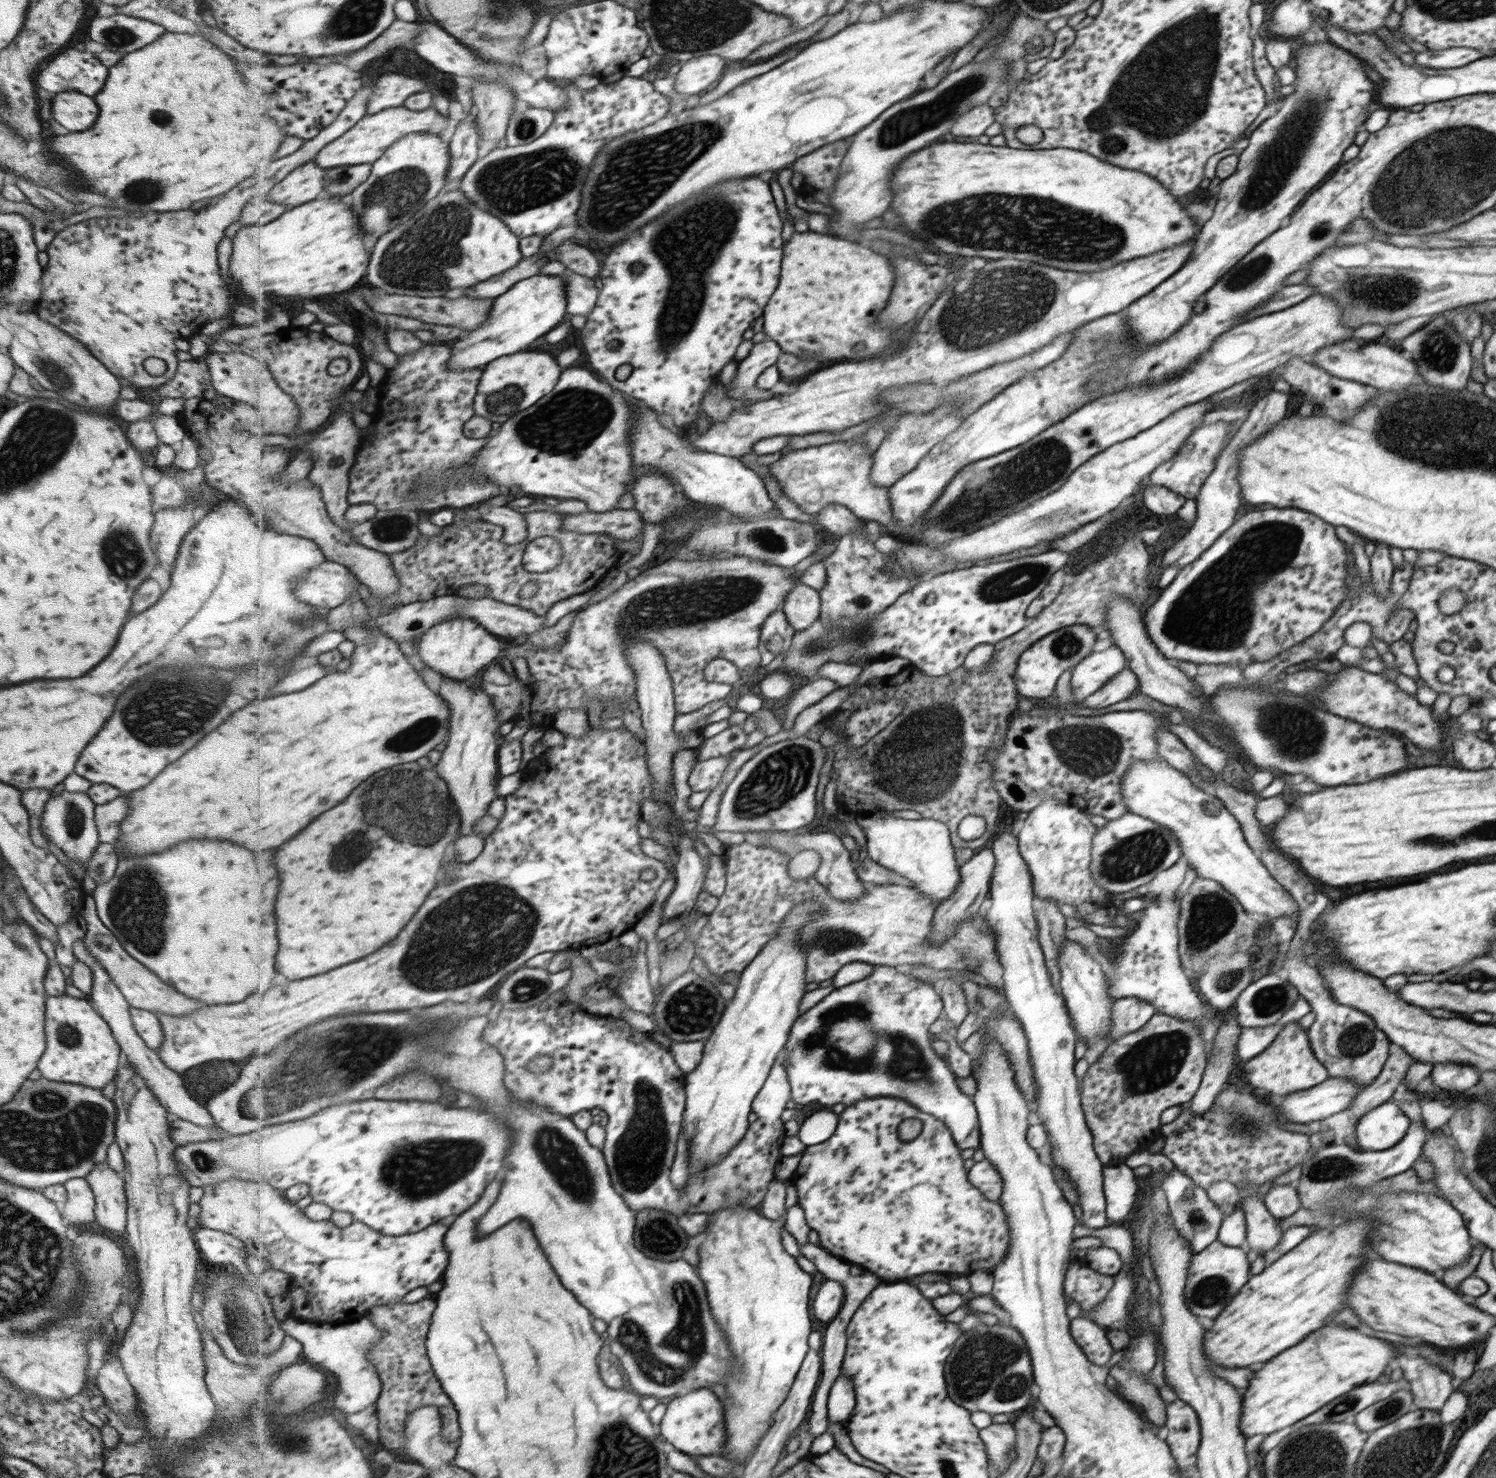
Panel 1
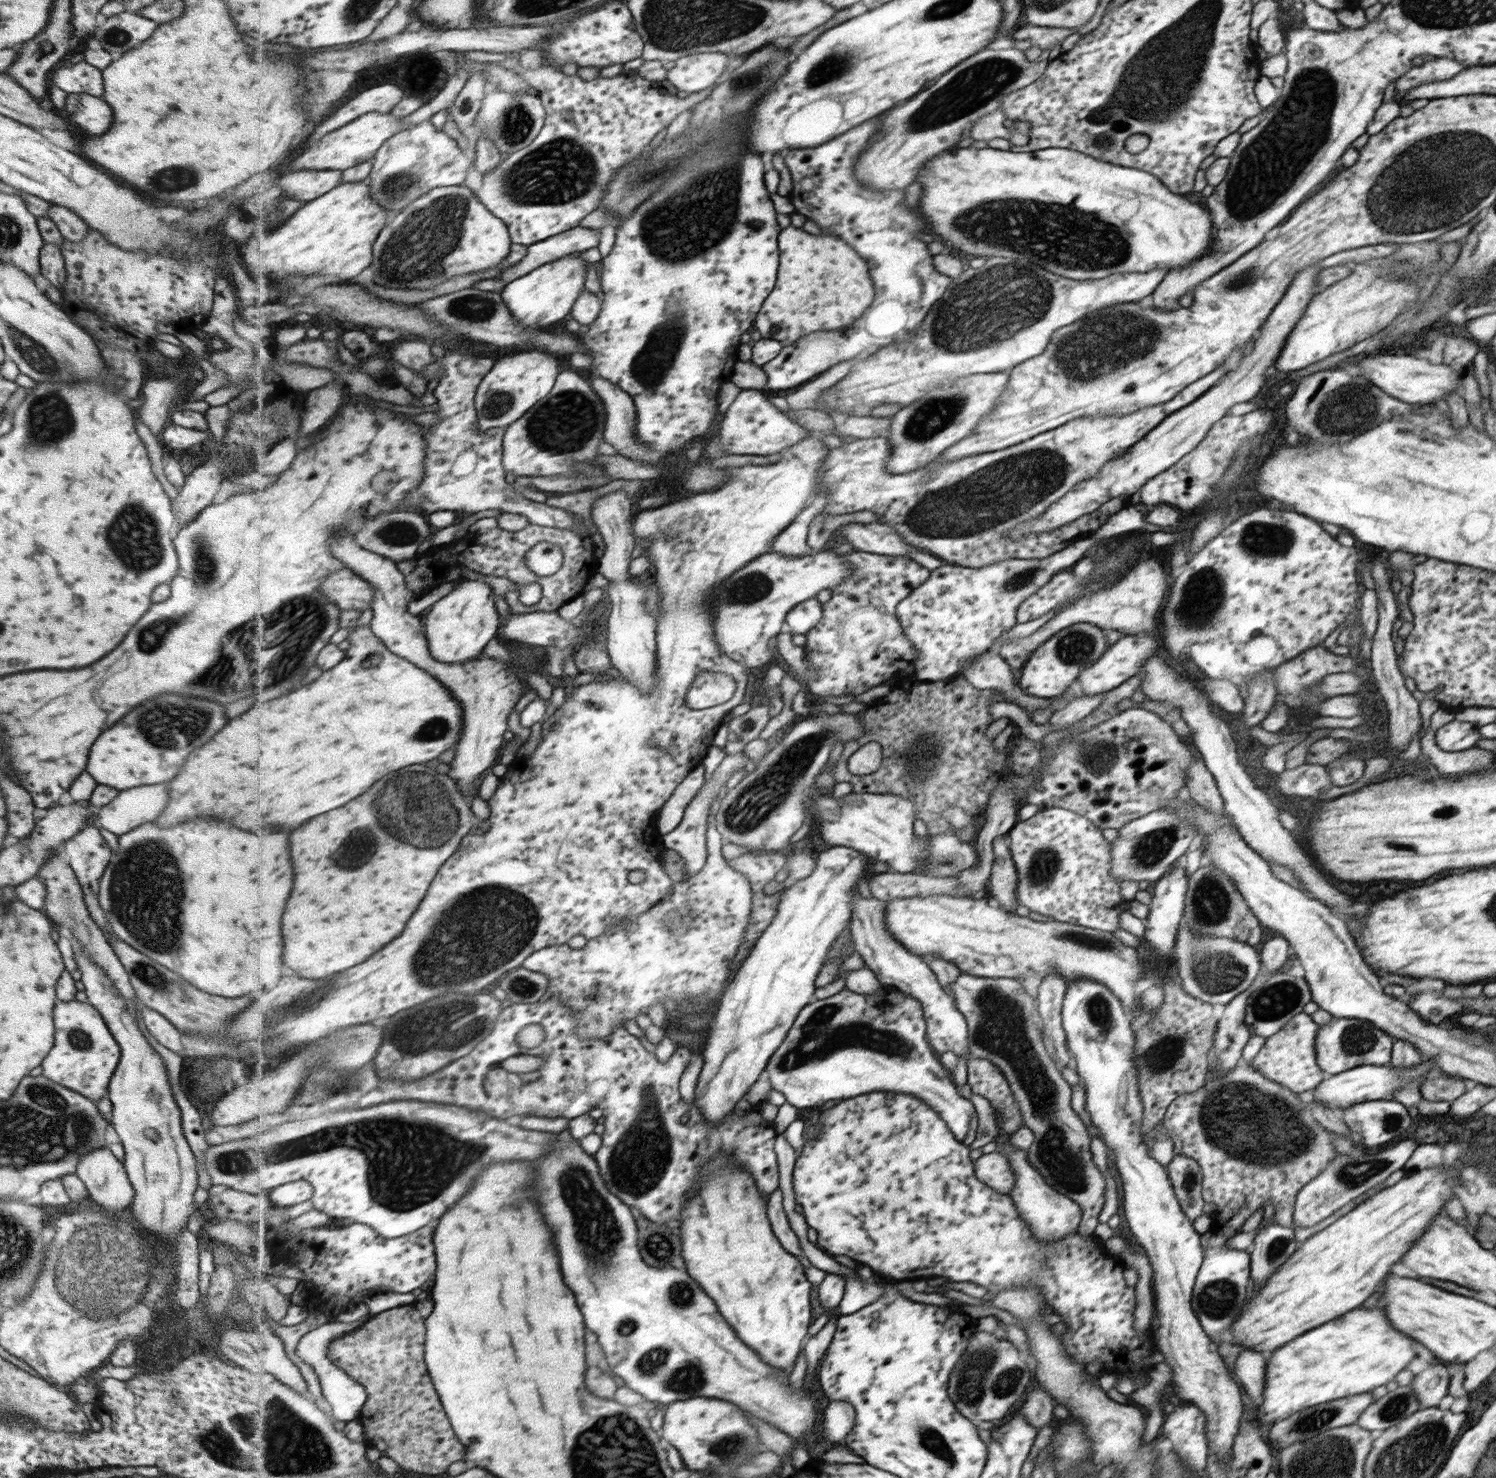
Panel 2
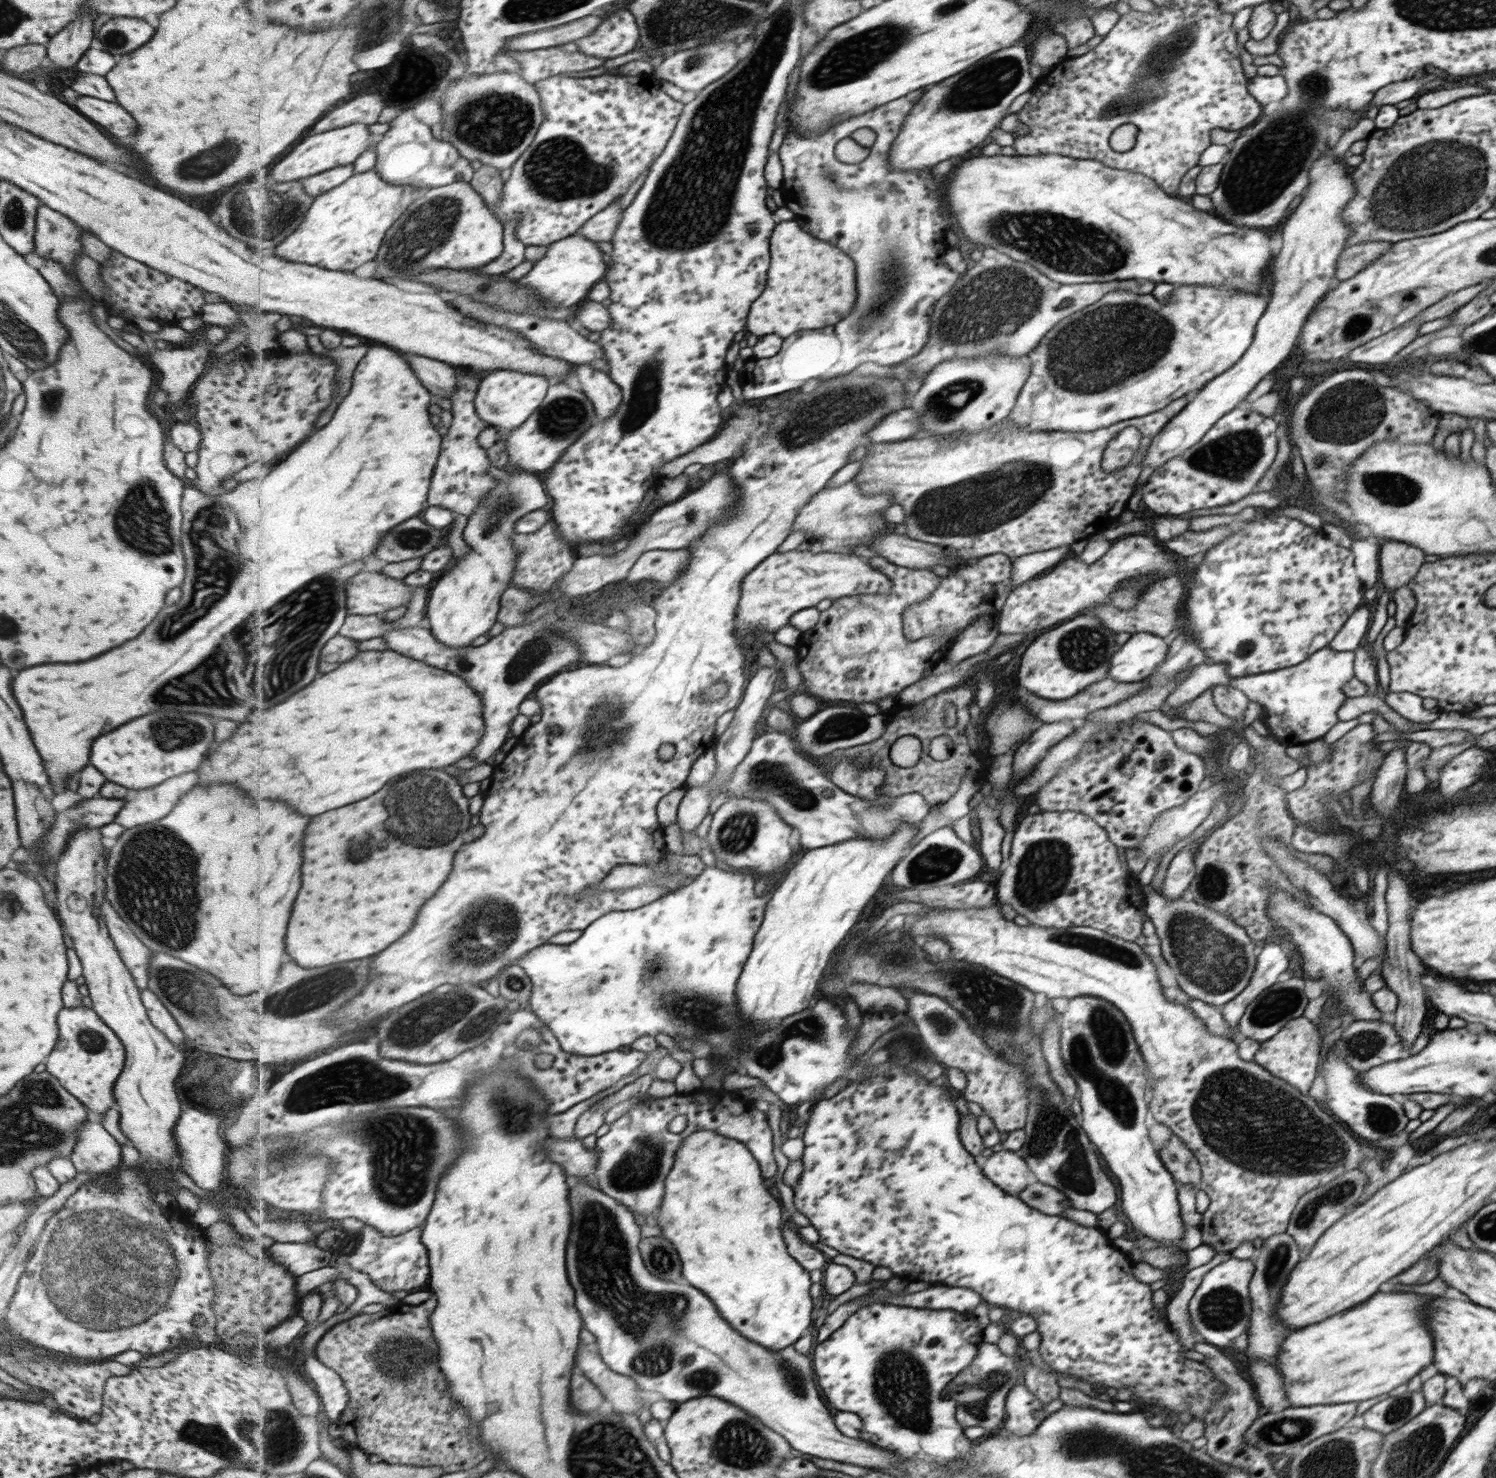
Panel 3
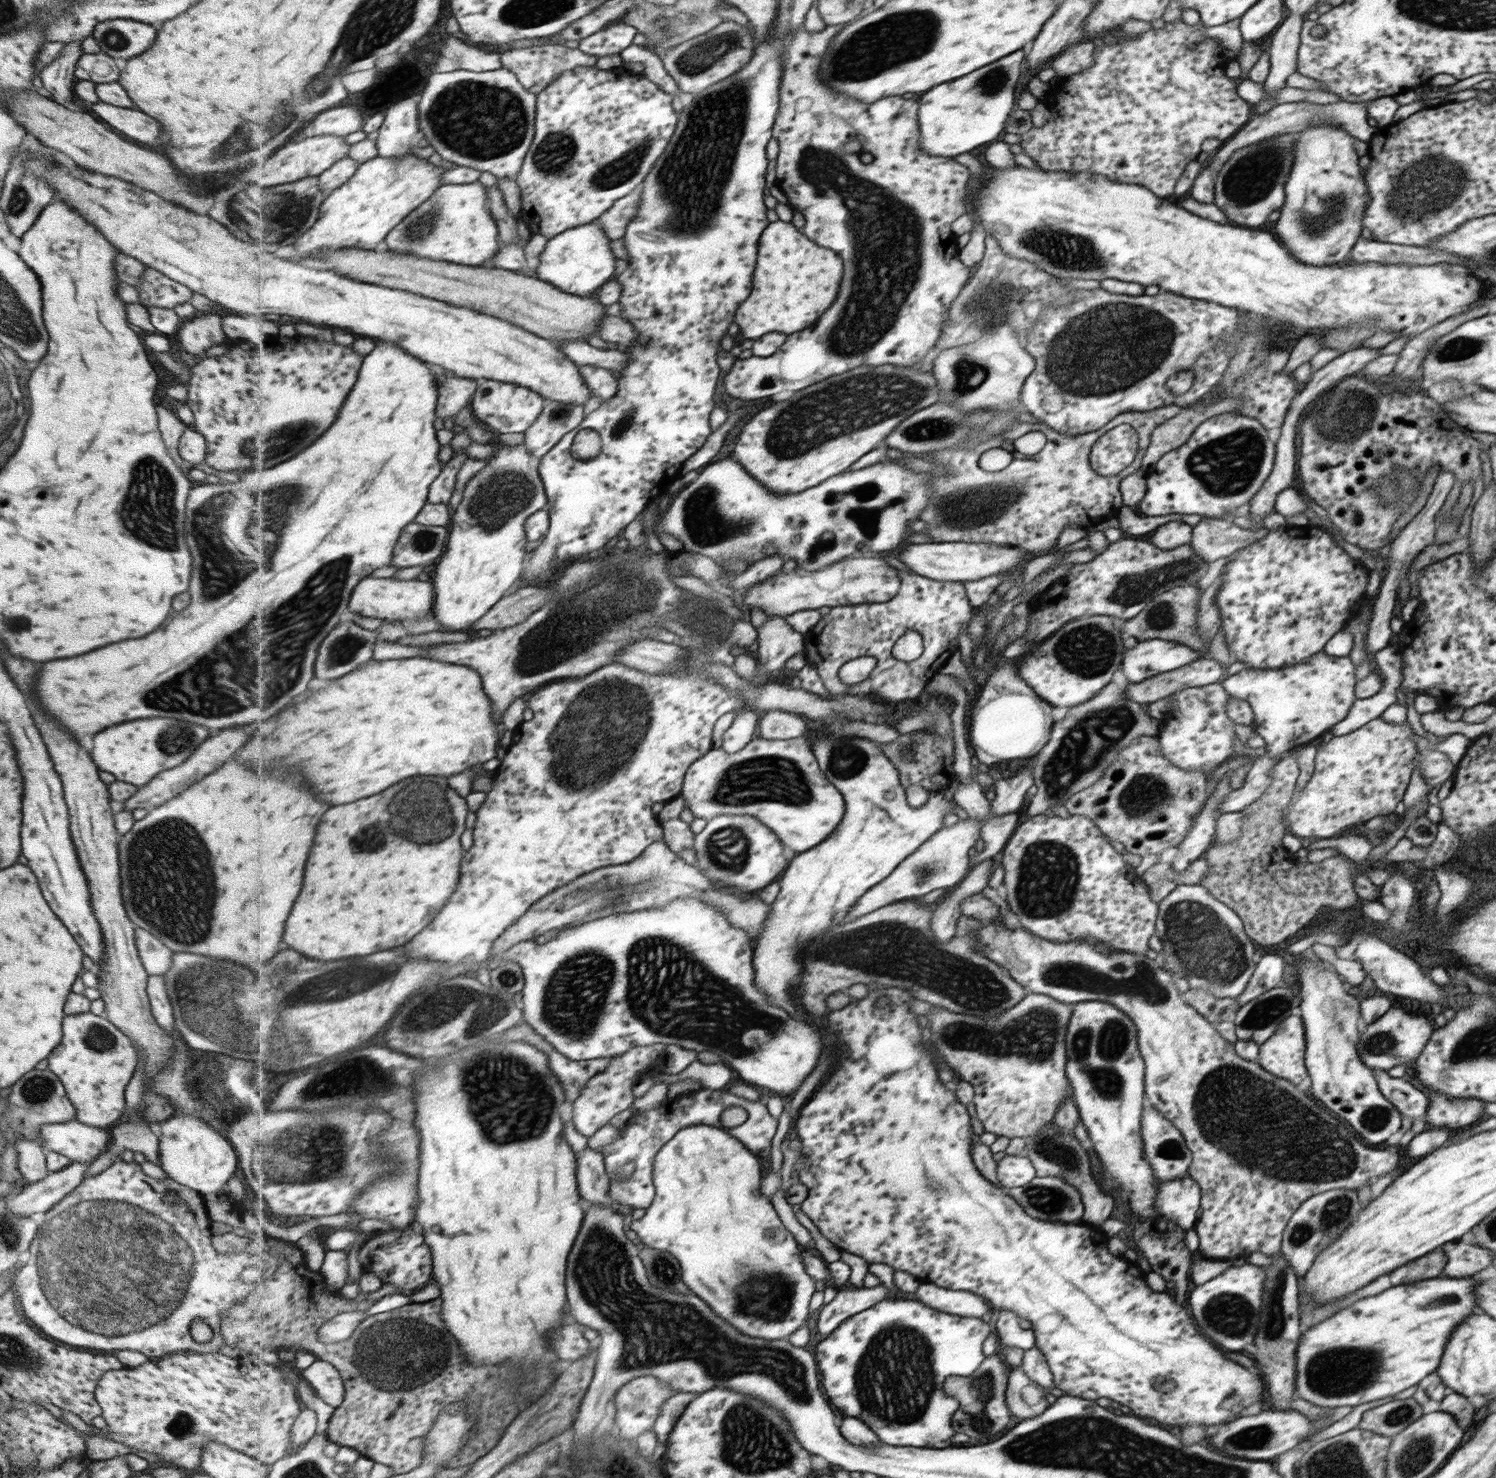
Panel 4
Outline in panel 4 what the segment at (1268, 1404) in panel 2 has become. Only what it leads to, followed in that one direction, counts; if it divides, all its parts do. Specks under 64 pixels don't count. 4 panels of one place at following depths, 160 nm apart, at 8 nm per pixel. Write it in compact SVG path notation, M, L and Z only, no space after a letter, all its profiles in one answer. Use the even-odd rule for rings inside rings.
M1429 1278L1405 1286L1393 1286L1383 1290L1383 1294L1361 1298L1355 1304L1339 1310L1331 1318L1314 1324L1309 1330L1303 1331L1296 1347L1295 1396L1324 1409L1335 1407L1354 1407L1357 1404L1373 1402L1393 1396L1427 1374L1435 1372L1439 1358L1443 1354L1445 1342L1453 1328L1461 1324L1467 1316L1476 1312L1477 1298L1473 1294L1473 1286L1477 1280L1473 1278Z

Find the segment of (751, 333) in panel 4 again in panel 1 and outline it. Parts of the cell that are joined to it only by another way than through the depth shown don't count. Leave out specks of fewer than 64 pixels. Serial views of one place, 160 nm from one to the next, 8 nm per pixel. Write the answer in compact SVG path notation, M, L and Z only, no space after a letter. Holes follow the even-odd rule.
M817 232L793 234L787 244L783 258L783 280L775 300L765 308L765 332L779 342L785 352L803 356L819 356L821 360L835 358L857 358L857 356L875 356L885 350L885 346L895 344L889 330L877 326L877 316L885 310L891 290L895 284L895 274L889 260L869 248L863 248L851 240L841 240L835 236L825 236Z

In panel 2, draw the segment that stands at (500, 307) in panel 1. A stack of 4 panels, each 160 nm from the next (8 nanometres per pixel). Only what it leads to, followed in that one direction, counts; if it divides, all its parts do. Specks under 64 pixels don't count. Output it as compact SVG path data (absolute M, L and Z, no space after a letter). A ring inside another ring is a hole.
M575 252L540 266L531 274L527 274L511 284L506 284L506 288L501 294L501 300L515 314L515 317L519 318L519 322L523 322L531 328L556 325L567 314L571 314L575 303L586 290L589 270L590 263Z

